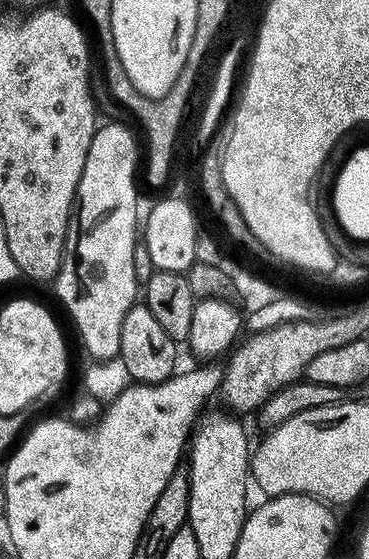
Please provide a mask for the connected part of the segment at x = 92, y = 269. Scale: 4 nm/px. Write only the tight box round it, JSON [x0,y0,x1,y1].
[54,124,138,361]

